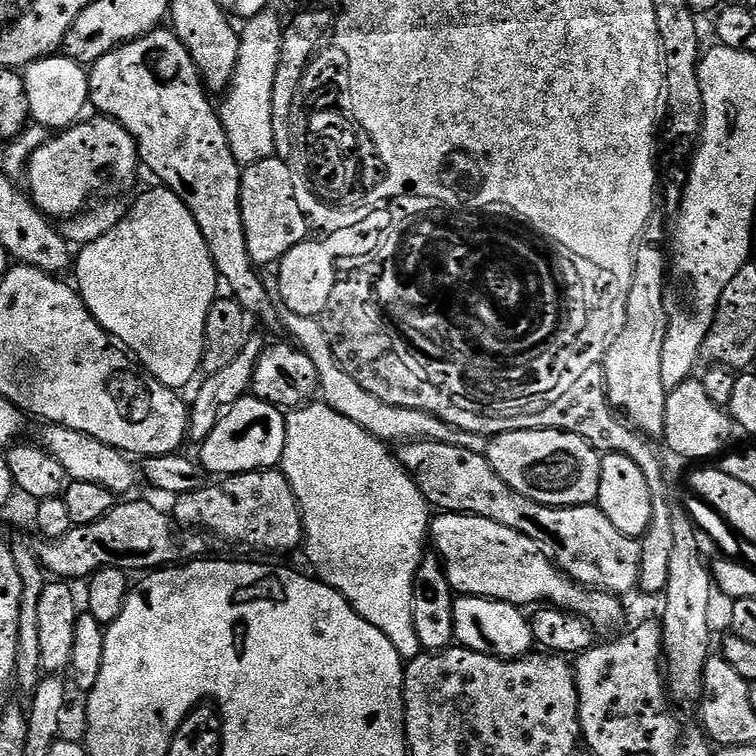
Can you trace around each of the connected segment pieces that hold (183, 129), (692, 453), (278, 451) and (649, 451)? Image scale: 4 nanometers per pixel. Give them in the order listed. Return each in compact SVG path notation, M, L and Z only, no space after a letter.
M171 27L156 28L98 58L88 72L88 98L91 107L96 107L97 113L118 121L136 139L136 149L143 167L145 164L160 179L157 181L163 187L178 194L182 202L186 202L190 214L194 214L194 222L198 222L198 230L202 230L202 238L206 238L217 277L223 283L224 280L228 283L228 288L232 291L229 293L234 299L253 317L274 319L276 312L272 309L268 288L256 273L259 271L257 265L252 263L250 250L246 250L246 234L240 209L242 166L234 158L217 105L212 105L213 97L204 86L194 58L190 58L190 50L186 50Z
M693 378L682 382L682 386L671 389L666 398L666 414L664 415L664 434L663 443L668 443L668 448L676 456L681 456L684 460L700 460L696 462L708 462L713 458L719 457L725 451L724 443L728 440L728 435L734 429L734 421L727 411L719 408L706 394L706 386L699 379Z
M251 394L228 407L227 412L210 430L198 448L200 465L216 478L237 476L243 472L272 470L280 463L286 450L285 413L276 405Z
M603 363L592 365L575 380L570 390L563 391L556 404L548 404L548 408L536 408L536 412L532 412L532 408L526 407L522 409L524 417L523 430L562 430L563 432L575 432L578 438L583 440L589 439L590 433L586 429L591 426L592 420L596 420L600 416L600 429L594 435L594 447L597 452L607 454L609 452L617 452L626 458L630 458L630 462L634 462L634 466L638 466L638 470L642 470L642 478L646 478L646 486L650 486L650 498L652 499L652 521L648 529L644 531L640 540L640 582L639 591L644 591L648 596L659 597L666 590L668 579L670 578L670 550L674 550L674 526L672 525L672 509L673 505L668 504L668 488L664 485L664 464L660 461L660 456L656 453L655 443L650 442L649 437L642 432L637 432L631 424L625 422L618 415L612 403L608 400L608 387L606 386L606 374L604 373Z

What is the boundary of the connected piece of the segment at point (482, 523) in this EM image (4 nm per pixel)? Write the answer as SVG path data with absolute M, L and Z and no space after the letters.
M440 512L430 524L430 544L444 563L453 593L481 596L507 604L551 606L582 616L593 627L614 627L624 620L619 595L584 587L561 572L526 534L502 526L490 518L468 516L464 512Z

